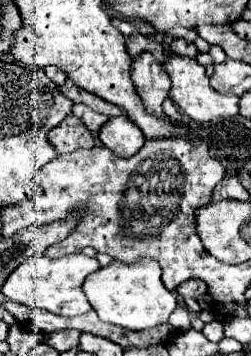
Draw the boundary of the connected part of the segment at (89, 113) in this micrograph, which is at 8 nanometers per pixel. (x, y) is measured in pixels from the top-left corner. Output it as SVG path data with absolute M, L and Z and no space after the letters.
M74 105L74 111L72 111L72 113L74 113L92 133L96 133L96 131L102 127L102 123L108 121L106 115L100 115L100 113L92 111L88 105Z

